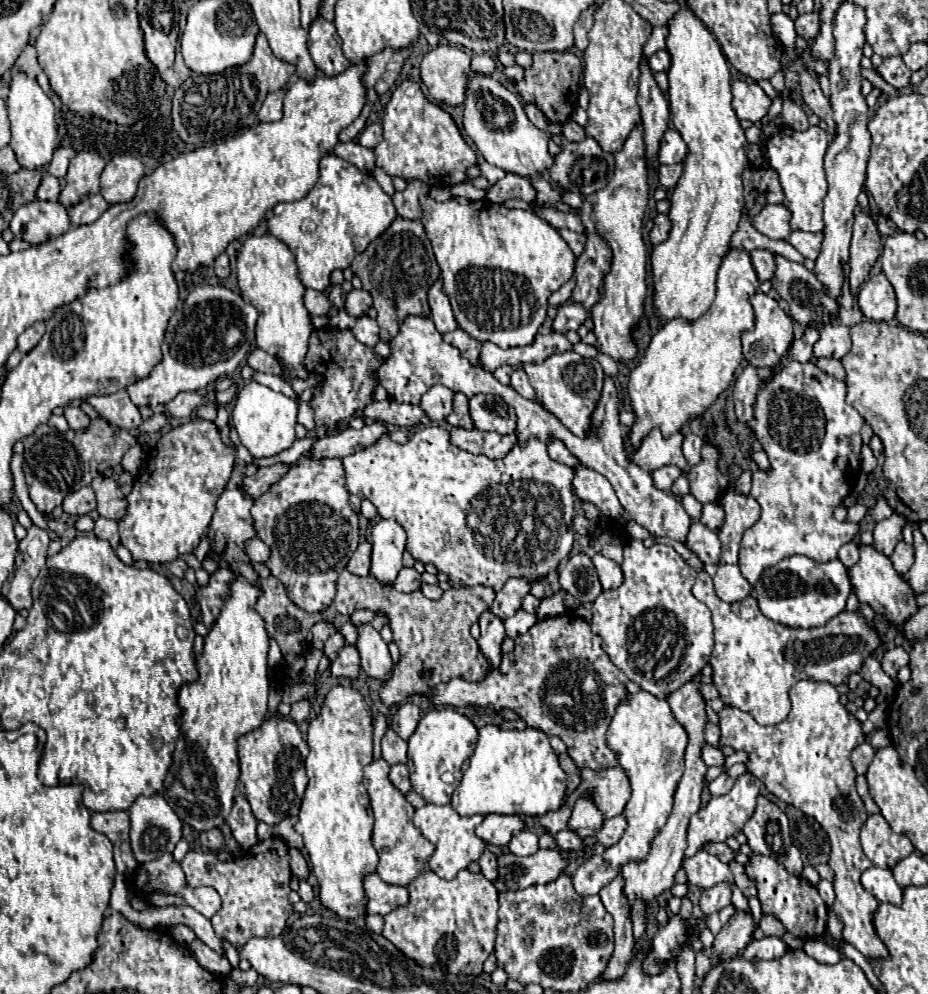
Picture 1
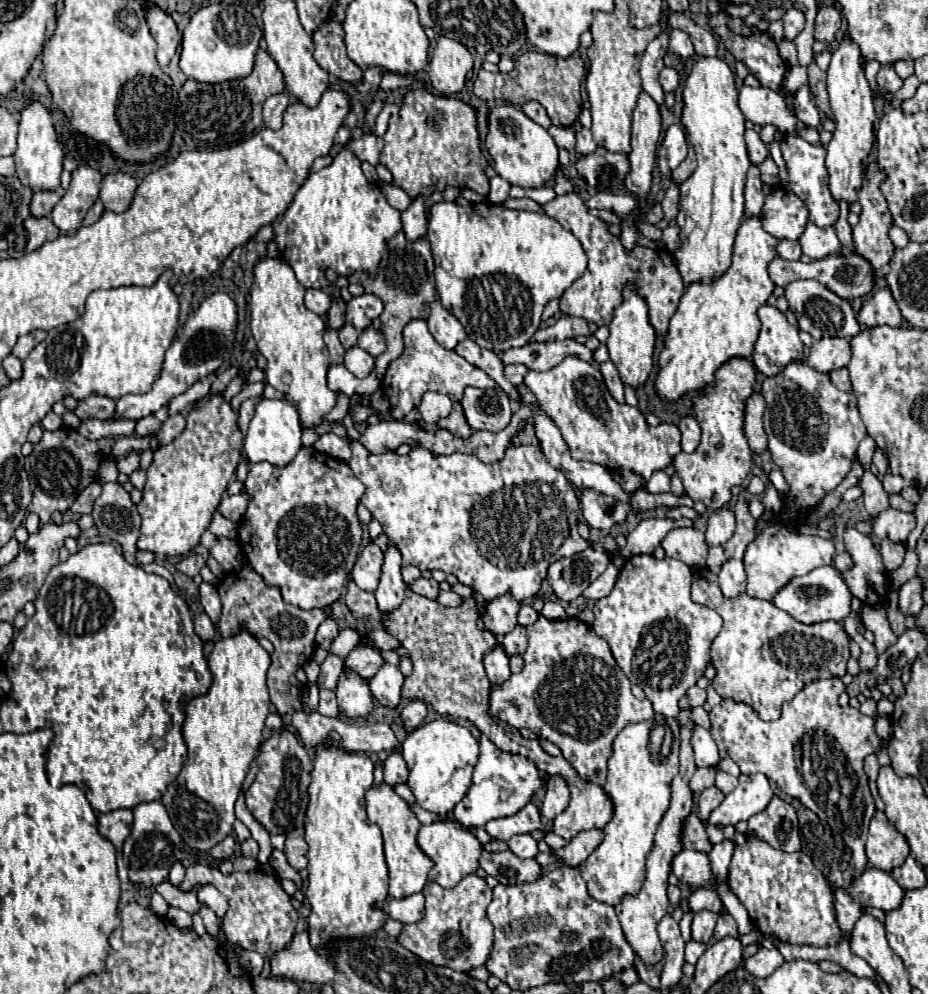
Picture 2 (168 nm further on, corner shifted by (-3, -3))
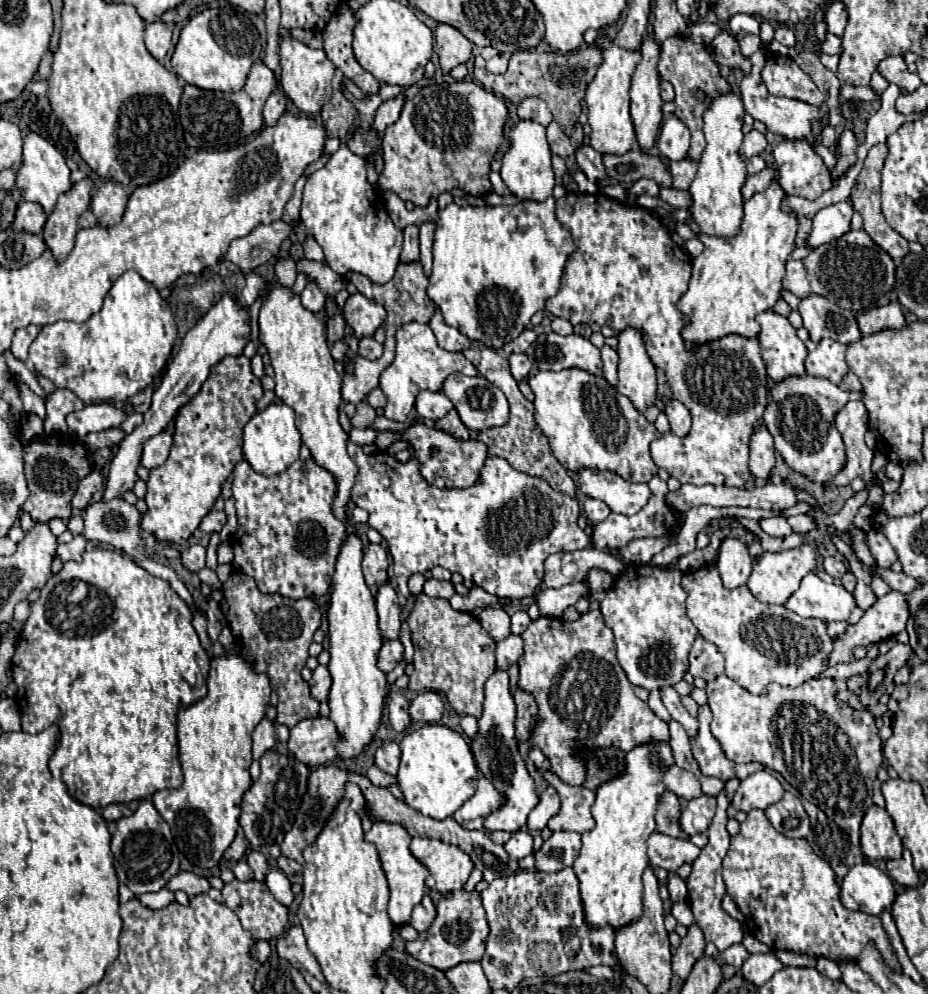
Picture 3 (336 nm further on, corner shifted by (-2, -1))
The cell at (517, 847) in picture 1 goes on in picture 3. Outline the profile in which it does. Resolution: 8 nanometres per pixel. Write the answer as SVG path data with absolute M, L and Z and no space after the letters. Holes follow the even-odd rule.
M526 830L514 832L512 838L504 844L504 848L506 848L506 852L508 852L512 858L516 858L516 860L532 854L532 836L530 836L530 832L526 832Z

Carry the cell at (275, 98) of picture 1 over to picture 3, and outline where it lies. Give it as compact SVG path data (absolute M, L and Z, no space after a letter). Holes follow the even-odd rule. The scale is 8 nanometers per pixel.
M276 88L264 106L264 122L266 126L276 126L278 118L286 112L286 96L280 88Z

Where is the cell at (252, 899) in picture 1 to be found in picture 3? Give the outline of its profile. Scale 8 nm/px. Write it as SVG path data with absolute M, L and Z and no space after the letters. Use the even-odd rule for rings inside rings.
M232 880L230 884L224 884L222 896L224 896L224 904L234 910L234 914L240 918L242 926L252 934L252 938L256 942L258 940L270 942L270 940L280 938L286 932L286 928L288 928L288 908L282 906L280 902L276 902L276 898L270 894L270 890L264 882Z

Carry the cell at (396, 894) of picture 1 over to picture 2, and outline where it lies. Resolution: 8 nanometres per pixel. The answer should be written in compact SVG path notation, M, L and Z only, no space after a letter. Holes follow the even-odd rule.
M413 894L401 900L395 898L387 898L387 912L393 920L399 920L403 924L413 924L419 922L423 918L423 910L425 910L425 898L423 894Z

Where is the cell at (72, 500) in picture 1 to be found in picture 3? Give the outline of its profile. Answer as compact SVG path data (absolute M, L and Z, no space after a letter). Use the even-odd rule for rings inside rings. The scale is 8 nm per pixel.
M100 472L88 474L88 476L80 482L80 486L78 486L78 490L76 490L74 498L72 498L74 510L84 510L84 508L88 506L90 498L92 498L92 494L94 494L96 490L100 490L100 486L102 486L102 474L100 474Z

